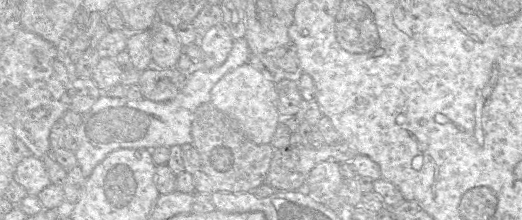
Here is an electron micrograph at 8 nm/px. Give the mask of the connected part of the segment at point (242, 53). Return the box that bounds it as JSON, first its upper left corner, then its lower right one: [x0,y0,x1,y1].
[74,38,251,177]

